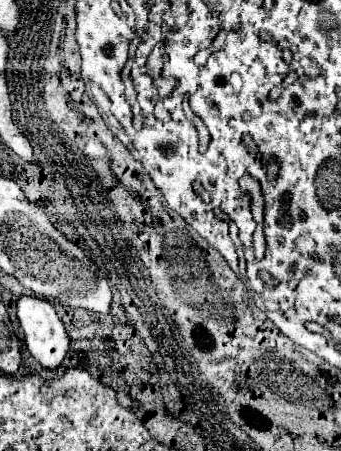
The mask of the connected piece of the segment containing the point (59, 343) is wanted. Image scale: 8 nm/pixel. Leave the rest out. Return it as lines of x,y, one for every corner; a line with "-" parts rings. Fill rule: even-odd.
23,296
17,302
17,318
31,356
43,368
57,370
69,352
69,336
53,304

